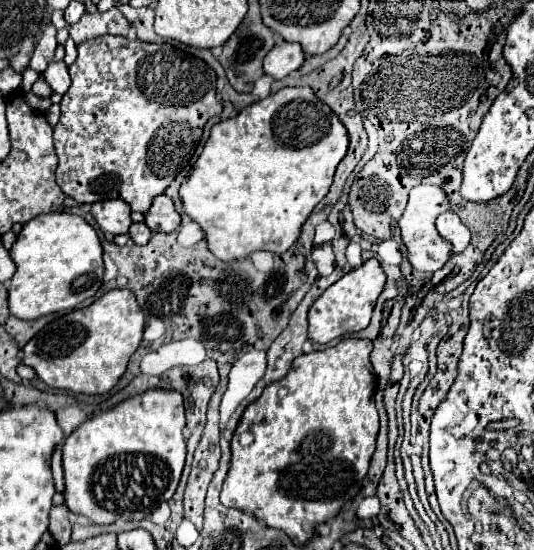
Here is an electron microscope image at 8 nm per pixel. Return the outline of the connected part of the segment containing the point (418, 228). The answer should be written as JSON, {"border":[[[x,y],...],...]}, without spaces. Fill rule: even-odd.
{"border":[[[415,186],[409,192],[409,202],[399,220],[399,228],[401,228],[403,244],[407,246],[407,258],[415,270],[435,272],[443,268],[445,262],[449,260],[451,244],[443,240],[435,228],[435,218],[447,210],[449,210],[449,200],[447,200],[447,194],[443,194],[439,186]]]}

